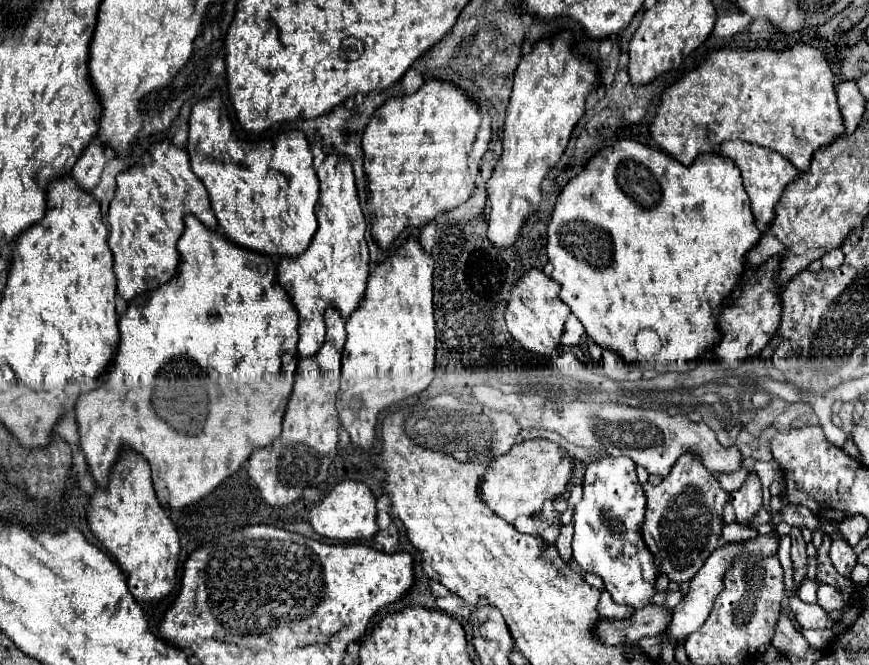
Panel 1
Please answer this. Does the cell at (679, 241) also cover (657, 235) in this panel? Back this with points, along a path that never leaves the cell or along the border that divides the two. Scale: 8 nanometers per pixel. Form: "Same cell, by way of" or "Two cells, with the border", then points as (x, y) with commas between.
Same cell, by way of (668, 238)

